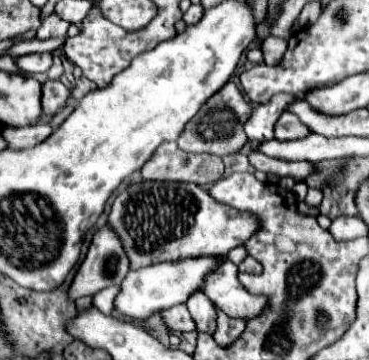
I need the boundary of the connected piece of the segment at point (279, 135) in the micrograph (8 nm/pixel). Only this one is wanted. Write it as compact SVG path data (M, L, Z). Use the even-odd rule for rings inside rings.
M284 110L282 116L278 118L276 126L274 126L274 136L276 140L298 140L298 138L306 138L310 134L310 130L306 128L306 124L298 122L298 118Z

